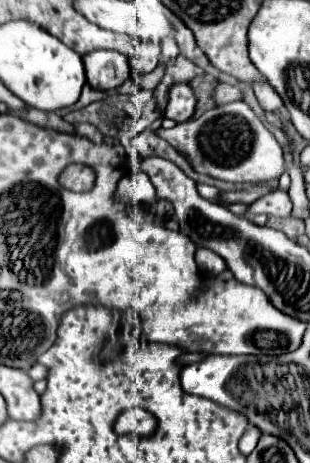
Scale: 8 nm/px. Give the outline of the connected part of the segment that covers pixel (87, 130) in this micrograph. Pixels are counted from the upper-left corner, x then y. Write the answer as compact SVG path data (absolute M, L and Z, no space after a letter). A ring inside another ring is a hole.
M82 123L82 125L74 125L74 127L76 127L76 133L78 133L78 135L82 135L82 137L90 137L92 141L98 141L98 143L102 143L102 141L112 141L110 137L104 137L102 133L98 133L98 129L94 129L92 125Z

